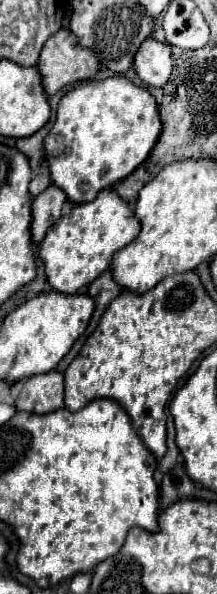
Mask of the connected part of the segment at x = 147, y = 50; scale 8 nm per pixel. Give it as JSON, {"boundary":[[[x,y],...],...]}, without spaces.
{"boundary":[[[147,38],[135,54],[135,72],[149,86],[163,86],[173,70],[173,54],[167,42]]]}

